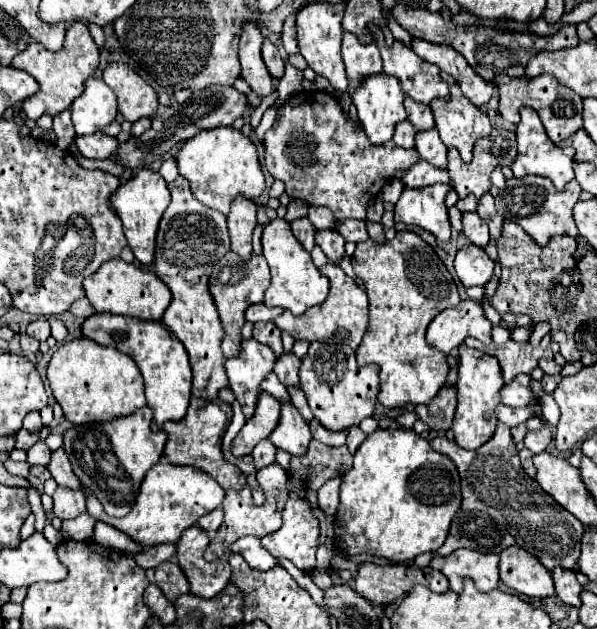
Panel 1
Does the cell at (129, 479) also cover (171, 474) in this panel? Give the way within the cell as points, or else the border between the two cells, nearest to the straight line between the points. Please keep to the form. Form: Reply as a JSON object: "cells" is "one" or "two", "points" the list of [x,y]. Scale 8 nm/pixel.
{"cells":"two","points":[[82,485],[89,487],[89,490],[93,491],[98,501],[103,505],[104,511],[110,517],[122,518],[132,510],[146,473],[163,458]]}

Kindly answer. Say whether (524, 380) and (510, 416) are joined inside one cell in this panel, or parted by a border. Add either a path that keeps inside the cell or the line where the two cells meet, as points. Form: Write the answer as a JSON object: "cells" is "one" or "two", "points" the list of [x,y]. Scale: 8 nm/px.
{"cells":"two","points":[[501,404],[517,408],[528,406]]}

